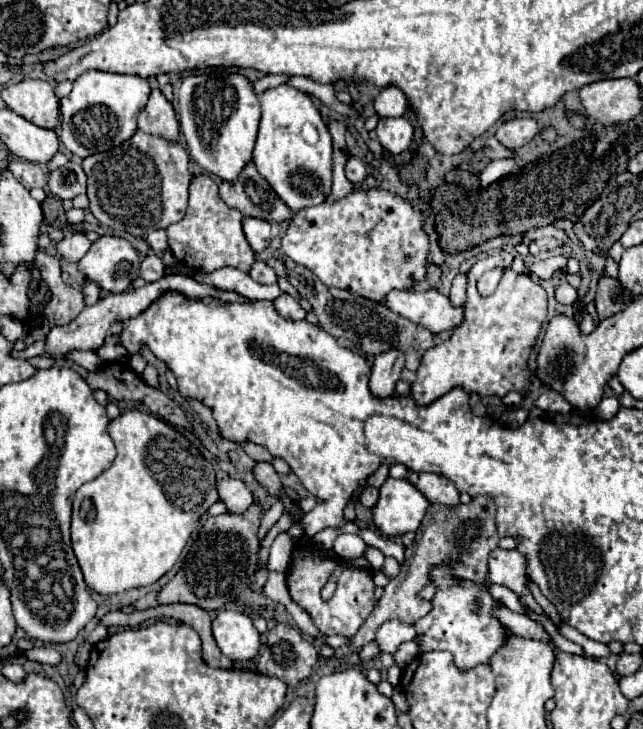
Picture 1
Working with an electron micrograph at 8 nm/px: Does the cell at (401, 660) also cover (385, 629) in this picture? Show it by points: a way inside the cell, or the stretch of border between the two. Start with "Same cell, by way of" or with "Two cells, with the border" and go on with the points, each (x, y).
Two cells, with the border (394, 655), (396, 652), (398, 652), (399, 647), (402, 644), (411, 641), (411, 639), (415, 639)

